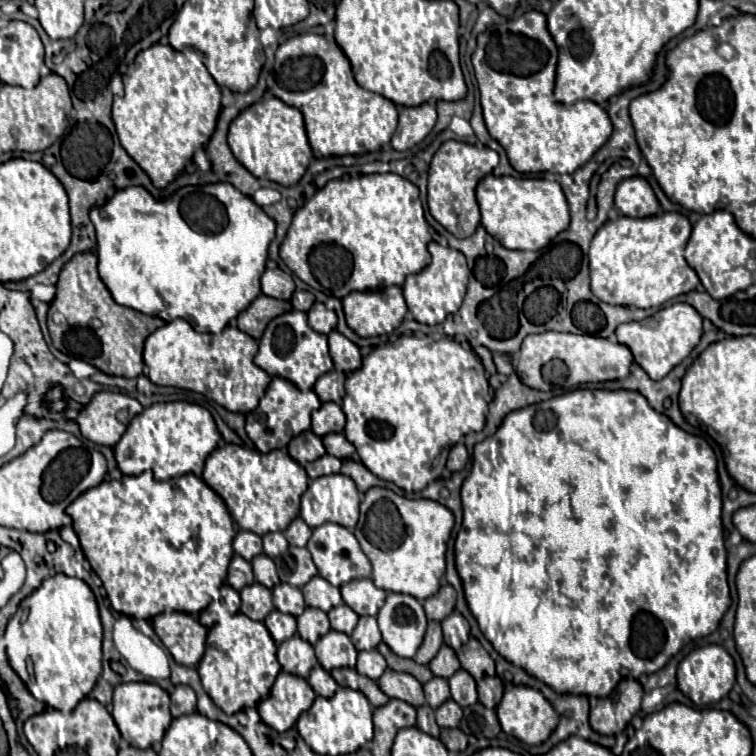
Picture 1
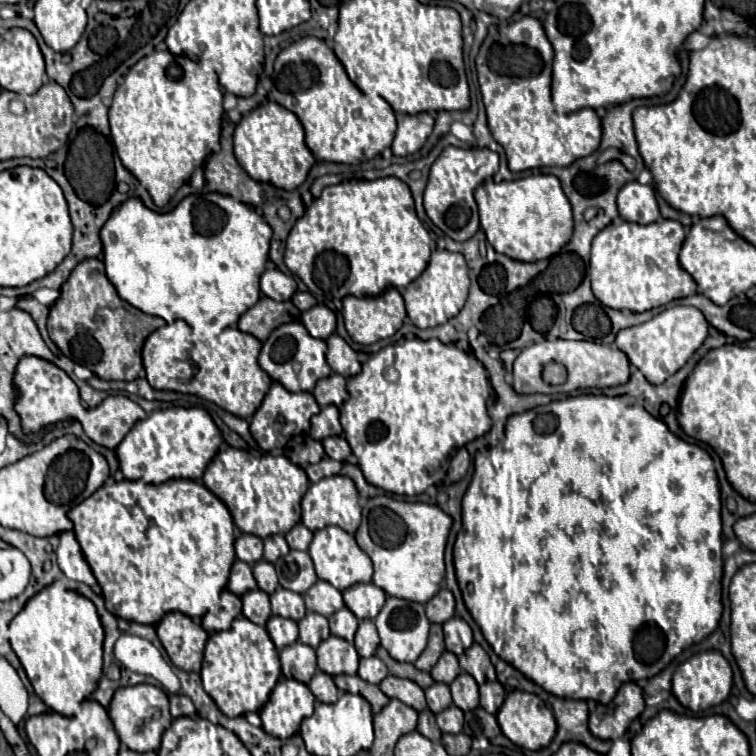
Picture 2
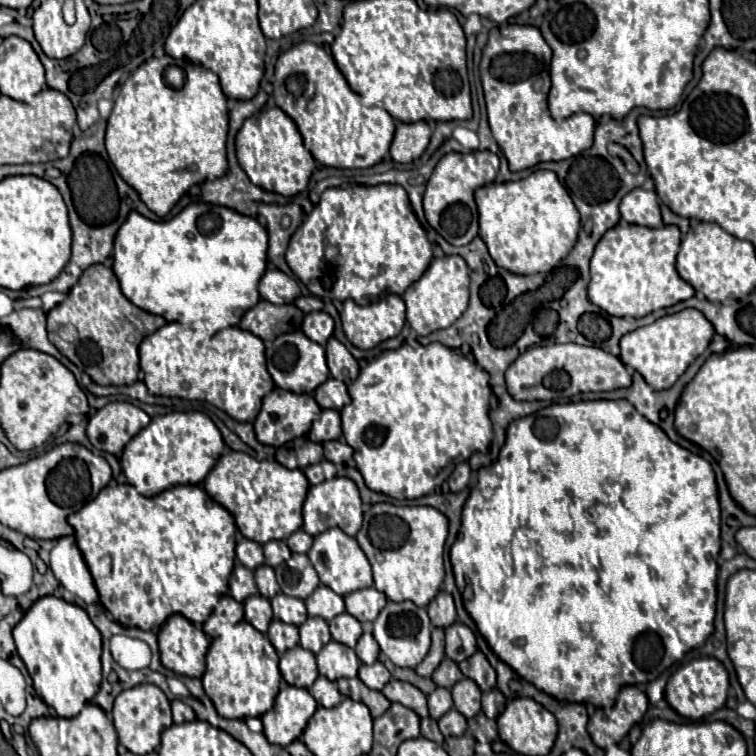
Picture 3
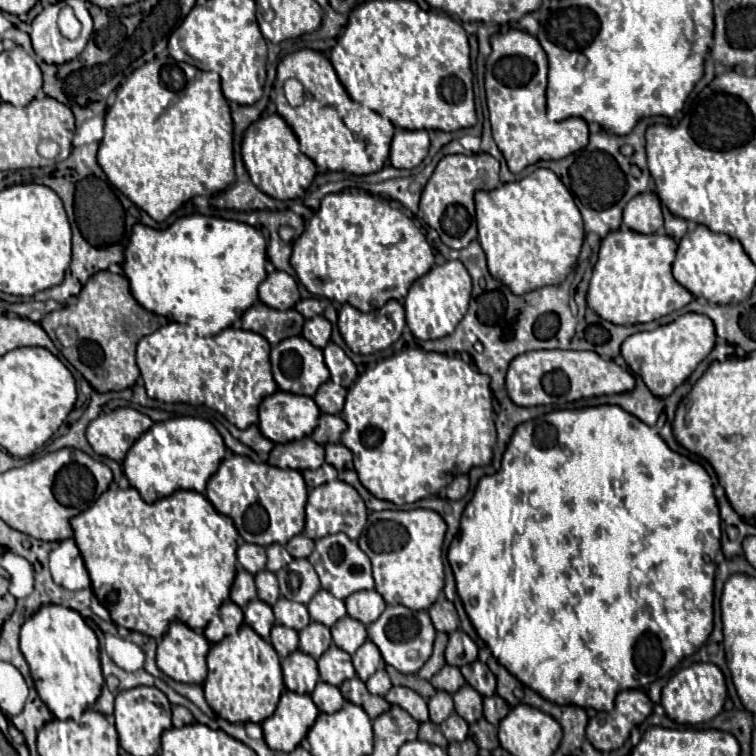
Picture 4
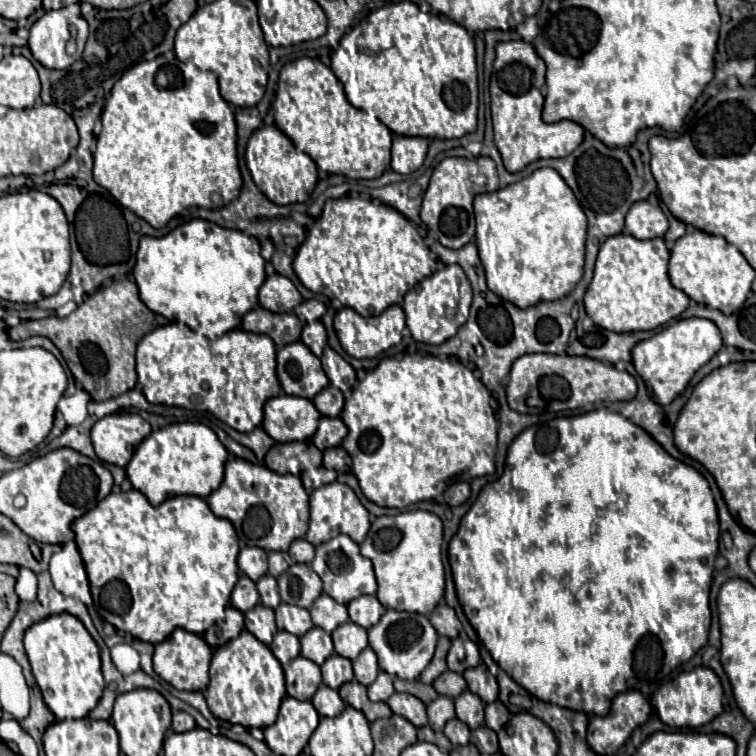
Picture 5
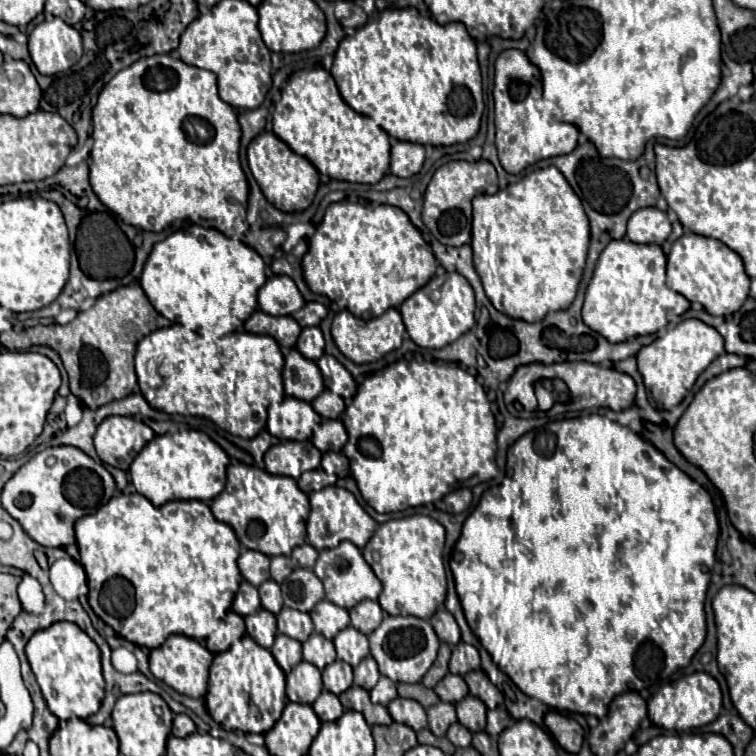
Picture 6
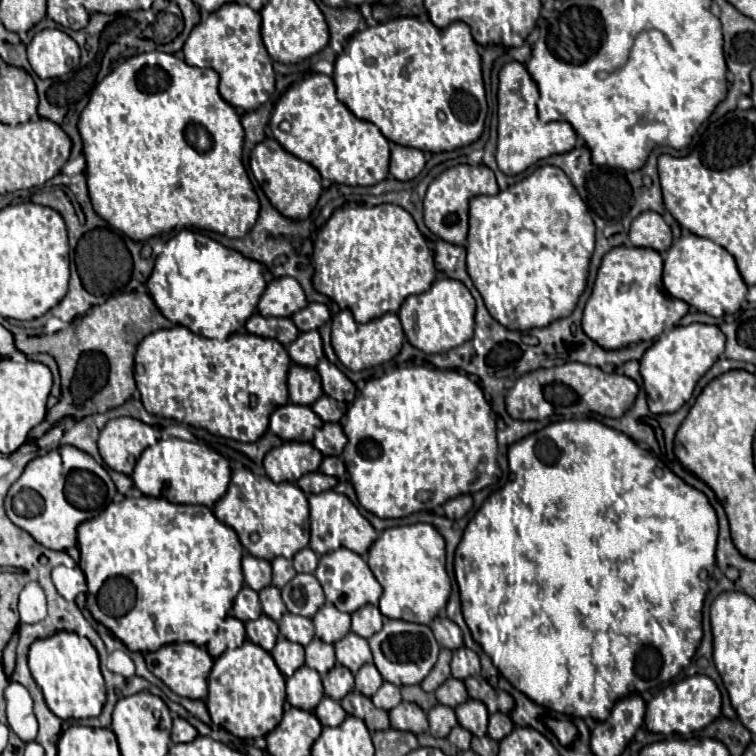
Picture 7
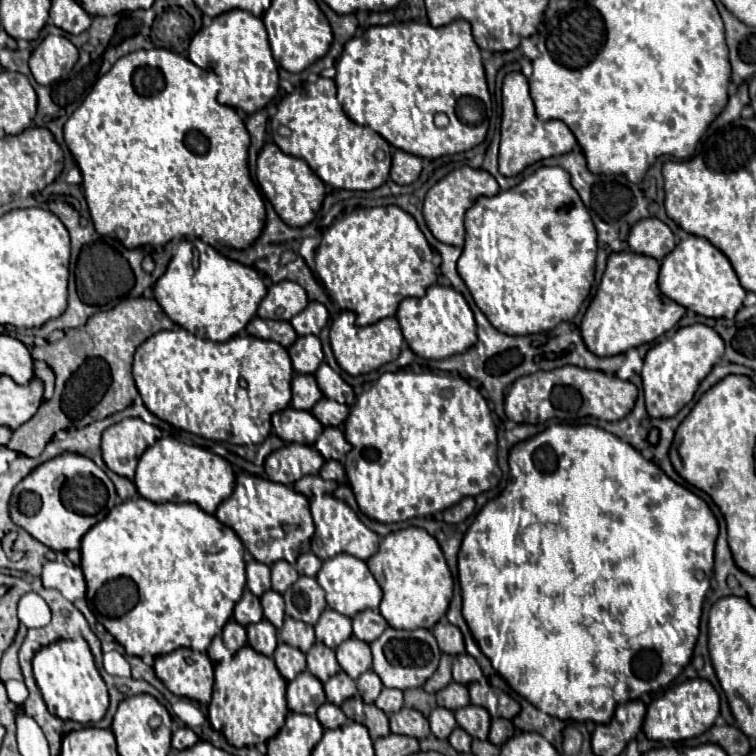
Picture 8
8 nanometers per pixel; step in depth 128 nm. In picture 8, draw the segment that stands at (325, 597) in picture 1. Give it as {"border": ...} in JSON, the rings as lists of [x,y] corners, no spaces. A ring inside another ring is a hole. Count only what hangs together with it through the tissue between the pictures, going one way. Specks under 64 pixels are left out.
{"border":[[[326,608],[322,612],[322,616],[318,618],[314,630],[316,630],[316,640],[318,642],[324,642],[328,648],[336,648],[346,638],[352,636],[352,622],[350,622],[348,616],[338,614],[332,608]]]}

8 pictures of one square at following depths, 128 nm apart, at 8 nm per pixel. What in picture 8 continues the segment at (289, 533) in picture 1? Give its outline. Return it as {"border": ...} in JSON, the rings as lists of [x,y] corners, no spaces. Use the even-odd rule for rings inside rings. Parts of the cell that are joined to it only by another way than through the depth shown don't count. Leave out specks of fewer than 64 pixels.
{"border":[[[312,552],[302,554],[302,556],[298,558],[298,562],[296,562],[296,570],[298,570],[298,574],[306,574],[306,576],[316,576],[318,570],[320,570],[320,566],[322,566],[320,558],[314,556]]]}

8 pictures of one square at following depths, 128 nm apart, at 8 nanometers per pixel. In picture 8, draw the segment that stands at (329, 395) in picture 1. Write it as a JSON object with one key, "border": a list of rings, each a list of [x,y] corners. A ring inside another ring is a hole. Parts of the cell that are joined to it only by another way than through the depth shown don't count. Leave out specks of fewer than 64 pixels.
{"border":[[[322,398],[312,408],[312,414],[324,426],[340,426],[346,420],[346,416],[348,416],[348,406],[346,404],[340,404],[340,402],[334,402],[334,400],[328,400],[328,398]]]}

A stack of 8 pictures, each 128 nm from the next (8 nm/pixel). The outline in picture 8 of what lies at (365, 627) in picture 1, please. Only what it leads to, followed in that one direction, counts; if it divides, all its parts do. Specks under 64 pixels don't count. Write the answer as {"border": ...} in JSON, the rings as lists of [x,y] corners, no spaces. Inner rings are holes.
{"border":[[[368,670],[368,672],[360,674],[360,678],[358,678],[358,692],[360,692],[364,702],[372,704],[378,698],[378,694],[382,692],[382,688],[384,688],[382,680],[380,680],[380,676],[374,670]]]}

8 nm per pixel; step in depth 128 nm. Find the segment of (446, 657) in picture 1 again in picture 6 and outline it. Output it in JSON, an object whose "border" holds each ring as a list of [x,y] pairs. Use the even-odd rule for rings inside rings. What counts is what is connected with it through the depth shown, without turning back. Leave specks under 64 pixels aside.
{"border":[[[448,674],[448,676],[444,676],[444,680],[440,680],[434,686],[434,692],[440,696],[440,700],[456,704],[456,702],[460,702],[468,694],[468,686],[466,686],[462,676]]]}

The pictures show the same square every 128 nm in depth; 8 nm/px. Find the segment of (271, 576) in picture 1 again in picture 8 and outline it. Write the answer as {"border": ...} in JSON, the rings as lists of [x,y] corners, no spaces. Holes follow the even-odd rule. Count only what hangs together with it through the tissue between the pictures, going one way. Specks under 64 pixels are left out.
{"border":[[[268,590],[268,592],[264,592],[260,602],[264,608],[264,618],[270,620],[276,628],[280,628],[282,620],[284,620],[284,598],[282,598],[282,594]]]}

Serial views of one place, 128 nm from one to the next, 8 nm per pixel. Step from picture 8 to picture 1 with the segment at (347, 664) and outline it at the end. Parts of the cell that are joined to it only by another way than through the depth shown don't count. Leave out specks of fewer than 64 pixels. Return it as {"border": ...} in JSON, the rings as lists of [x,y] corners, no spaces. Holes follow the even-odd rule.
{"border":[[[346,604],[332,608],[328,612],[328,618],[330,618],[330,626],[338,632],[344,632],[344,634],[350,634],[356,628],[356,622],[358,622],[358,614]]]}

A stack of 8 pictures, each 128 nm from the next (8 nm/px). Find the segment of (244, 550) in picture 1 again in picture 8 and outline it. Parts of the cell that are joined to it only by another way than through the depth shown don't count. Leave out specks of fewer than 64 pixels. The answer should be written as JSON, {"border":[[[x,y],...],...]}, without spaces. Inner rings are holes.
{"border":[[[250,560],[246,564],[246,584],[256,596],[262,596],[266,590],[270,590],[270,566]]]}

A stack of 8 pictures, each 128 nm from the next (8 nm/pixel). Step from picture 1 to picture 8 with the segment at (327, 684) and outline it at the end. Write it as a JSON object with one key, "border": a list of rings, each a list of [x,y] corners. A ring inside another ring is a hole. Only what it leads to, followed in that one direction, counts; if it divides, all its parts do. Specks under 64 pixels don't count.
{"border":[[[326,702],[326,704],[322,704],[320,708],[318,708],[318,720],[320,720],[320,724],[324,726],[324,728],[340,728],[340,726],[344,726],[346,724],[346,716],[344,716],[344,712],[340,710],[340,706],[336,706],[336,704],[330,704],[330,702]]]}

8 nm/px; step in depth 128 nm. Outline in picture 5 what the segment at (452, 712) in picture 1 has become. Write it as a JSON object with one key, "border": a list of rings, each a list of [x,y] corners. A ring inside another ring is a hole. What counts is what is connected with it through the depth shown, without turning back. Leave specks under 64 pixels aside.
{"border":[[[452,718],[452,720],[444,726],[444,734],[446,734],[446,738],[448,738],[452,744],[460,744],[460,746],[468,744],[468,740],[470,740],[470,728],[468,728],[462,720],[458,720],[458,718]]]}

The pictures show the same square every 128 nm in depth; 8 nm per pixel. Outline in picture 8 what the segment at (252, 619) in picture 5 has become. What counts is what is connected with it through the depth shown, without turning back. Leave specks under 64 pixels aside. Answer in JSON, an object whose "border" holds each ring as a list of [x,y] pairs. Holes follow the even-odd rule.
{"border":[[[260,620],[256,624],[248,624],[246,626],[248,632],[248,644],[264,654],[264,656],[272,656],[278,644],[278,636],[276,636],[276,628],[272,624],[268,624],[268,620]]]}

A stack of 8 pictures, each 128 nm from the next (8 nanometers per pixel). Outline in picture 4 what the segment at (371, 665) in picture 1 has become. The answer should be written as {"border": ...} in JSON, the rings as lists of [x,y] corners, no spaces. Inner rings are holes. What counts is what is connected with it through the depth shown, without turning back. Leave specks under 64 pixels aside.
{"border":[[[378,668],[368,680],[366,680],[366,686],[370,690],[370,694],[378,694],[378,696],[384,696],[388,690],[390,690],[390,678],[386,674],[384,668]]]}

